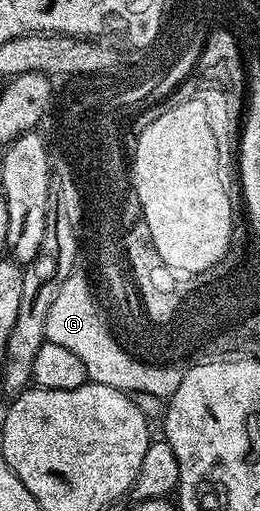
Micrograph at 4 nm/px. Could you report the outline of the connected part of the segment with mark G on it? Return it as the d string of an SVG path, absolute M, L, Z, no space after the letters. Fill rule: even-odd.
M63 280L63 288L59 290L54 302L51 303L51 312L47 312L45 341L59 344L61 347L69 349L74 356L79 356L79 360L83 360L83 368L87 368L89 381L107 384L107 388L121 390L127 395L135 392L154 393L155 396L164 400L168 400L175 392L175 388L179 388L182 371L173 364L157 365L154 370L119 370L119 356L125 350L117 343L117 335L113 333L112 329L104 328L98 322L97 314L94 313L93 305L89 300L88 290L79 284L79 280Z

